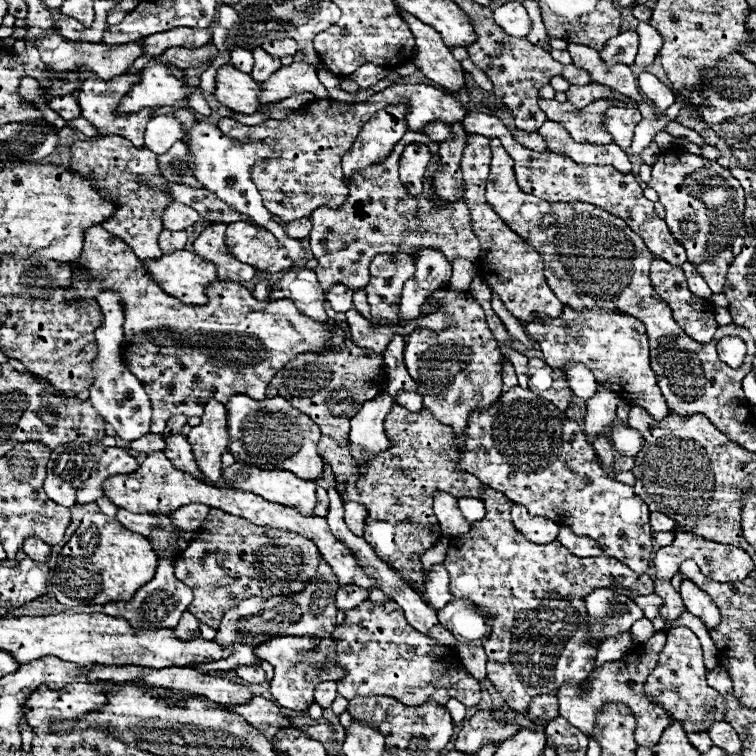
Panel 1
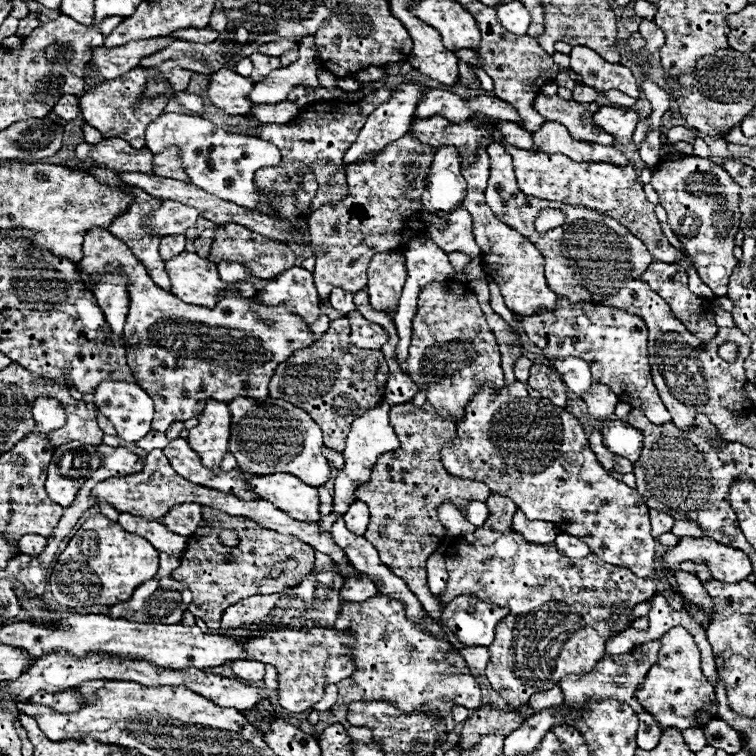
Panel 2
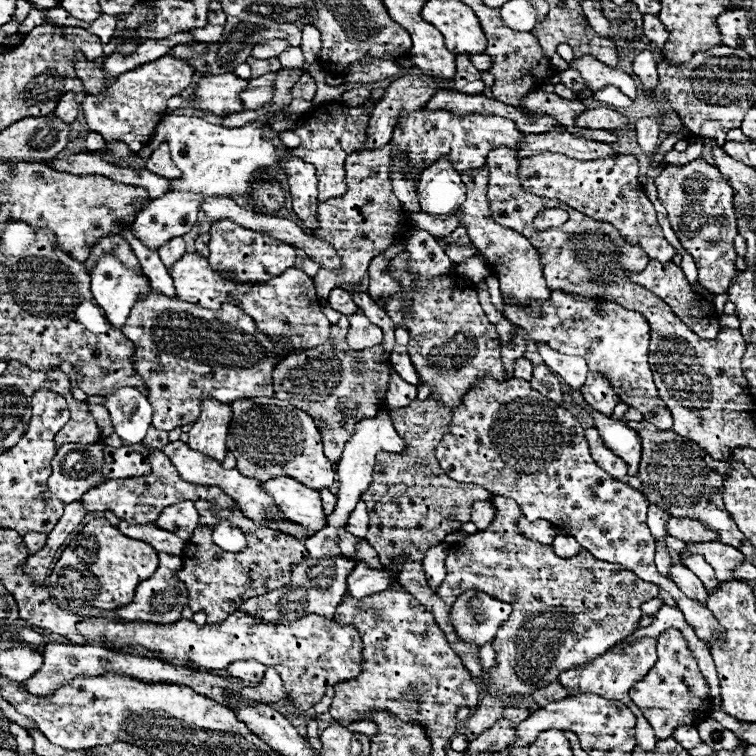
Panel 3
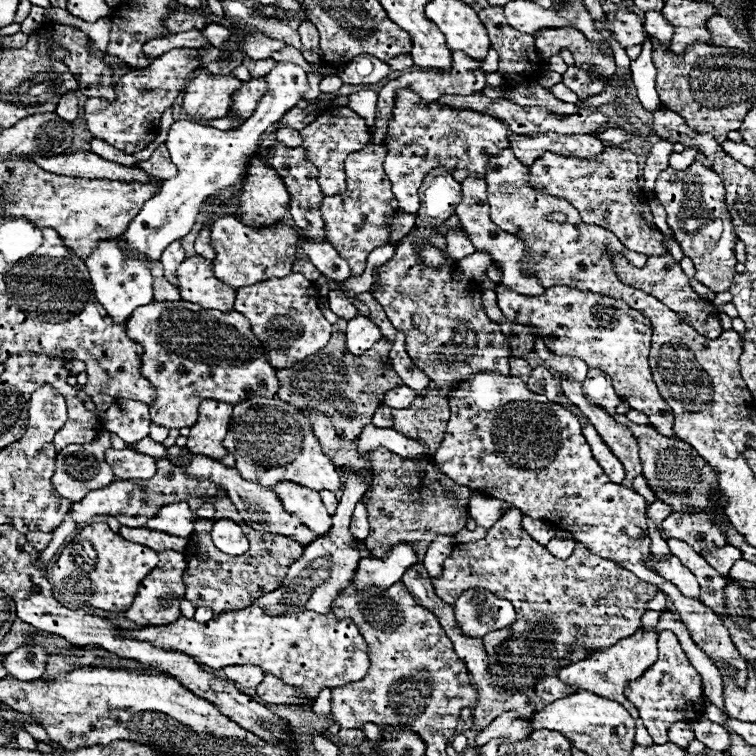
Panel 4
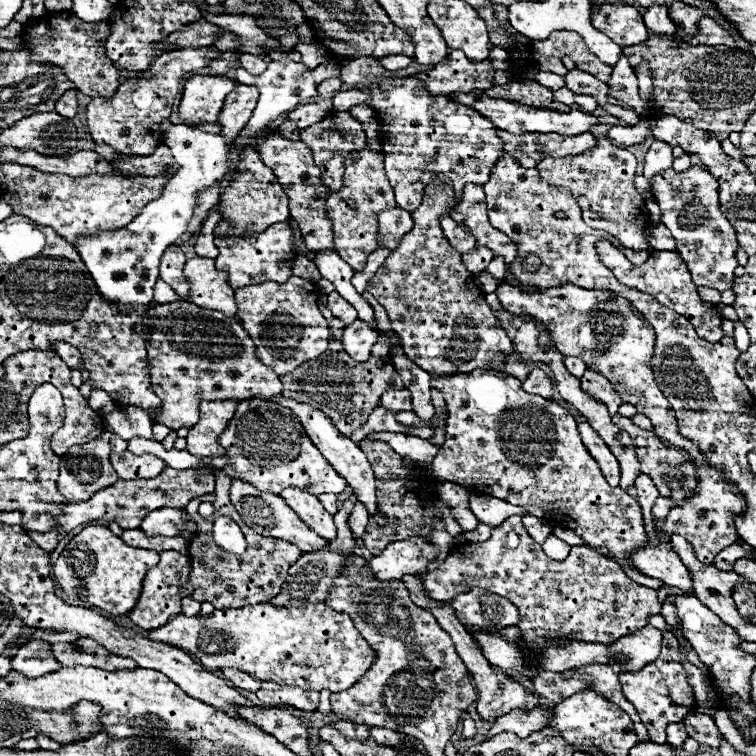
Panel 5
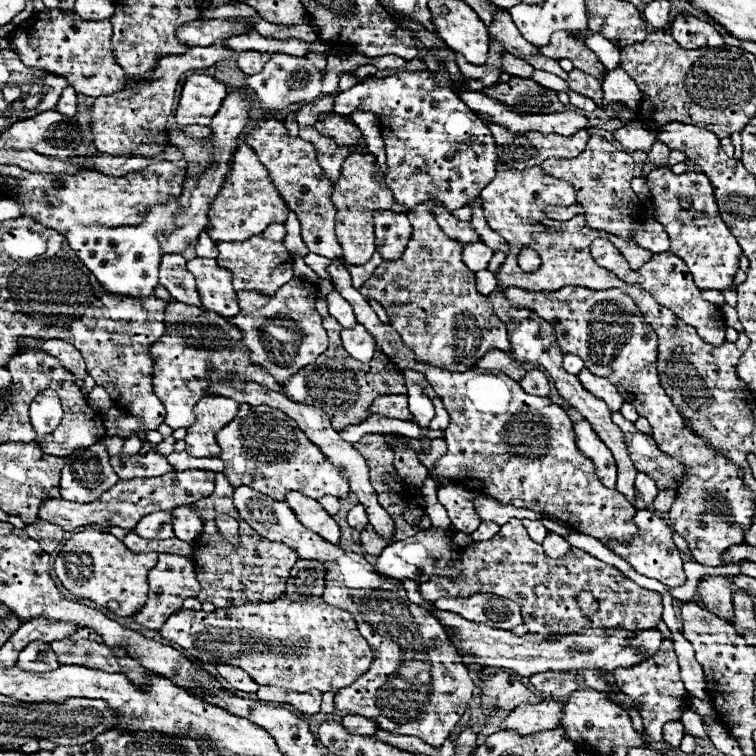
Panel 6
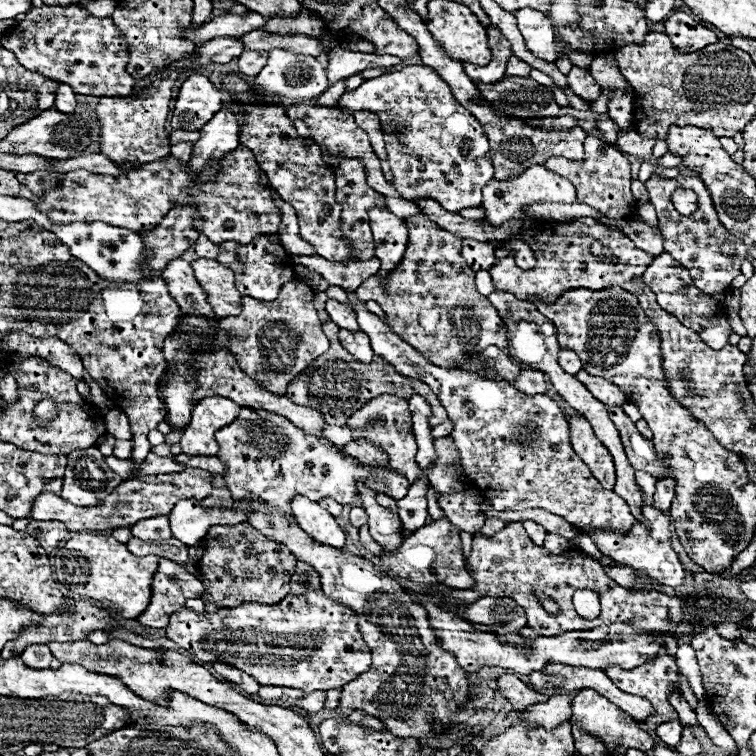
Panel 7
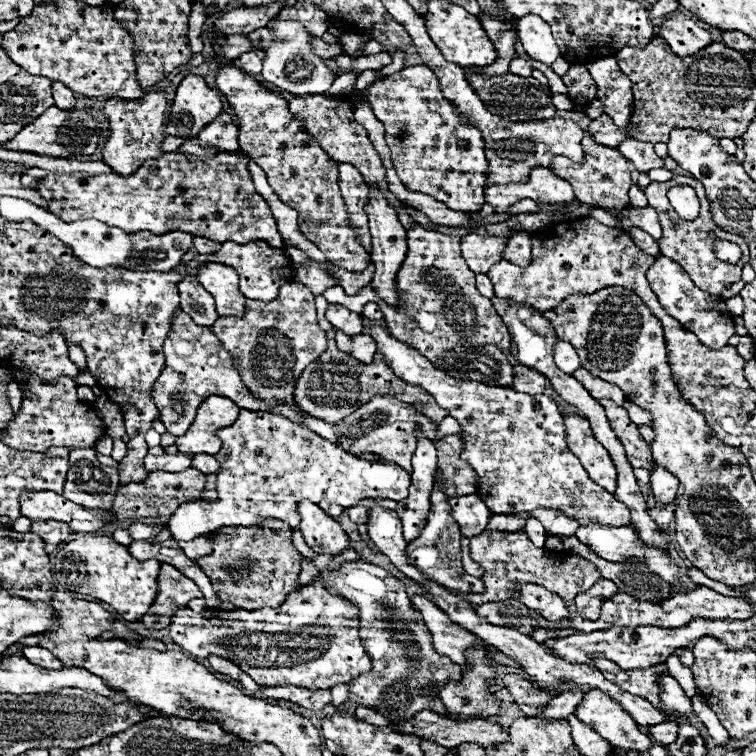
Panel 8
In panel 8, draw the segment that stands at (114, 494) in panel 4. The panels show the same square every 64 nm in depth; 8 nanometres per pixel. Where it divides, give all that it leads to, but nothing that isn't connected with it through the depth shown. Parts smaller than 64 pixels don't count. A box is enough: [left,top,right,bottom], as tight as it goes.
[20,468,206,532]

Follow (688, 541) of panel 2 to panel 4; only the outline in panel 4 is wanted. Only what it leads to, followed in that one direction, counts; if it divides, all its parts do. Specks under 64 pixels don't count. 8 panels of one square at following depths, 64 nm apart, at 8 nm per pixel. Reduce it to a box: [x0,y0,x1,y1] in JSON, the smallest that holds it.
[704,546,742,574]

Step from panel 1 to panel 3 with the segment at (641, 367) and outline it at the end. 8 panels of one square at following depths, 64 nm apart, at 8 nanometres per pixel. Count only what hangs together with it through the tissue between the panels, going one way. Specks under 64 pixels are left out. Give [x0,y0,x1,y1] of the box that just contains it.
[504,290,672,430]

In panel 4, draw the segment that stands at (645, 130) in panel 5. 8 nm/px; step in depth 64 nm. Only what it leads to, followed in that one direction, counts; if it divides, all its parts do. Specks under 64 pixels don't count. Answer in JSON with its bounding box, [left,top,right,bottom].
[594,128,630,146]

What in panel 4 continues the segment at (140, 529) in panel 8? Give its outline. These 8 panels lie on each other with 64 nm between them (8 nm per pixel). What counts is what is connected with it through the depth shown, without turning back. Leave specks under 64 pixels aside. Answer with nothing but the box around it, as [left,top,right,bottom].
[146,502,194,538]

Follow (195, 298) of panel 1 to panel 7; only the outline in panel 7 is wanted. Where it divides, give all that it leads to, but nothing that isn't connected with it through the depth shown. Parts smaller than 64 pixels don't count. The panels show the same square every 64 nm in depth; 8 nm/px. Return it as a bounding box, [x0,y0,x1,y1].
[192,258,242,316]

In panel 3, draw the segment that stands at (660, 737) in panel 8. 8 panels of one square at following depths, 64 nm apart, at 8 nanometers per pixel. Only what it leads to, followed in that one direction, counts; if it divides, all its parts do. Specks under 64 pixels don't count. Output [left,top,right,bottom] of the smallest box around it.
[672,728,702,750]

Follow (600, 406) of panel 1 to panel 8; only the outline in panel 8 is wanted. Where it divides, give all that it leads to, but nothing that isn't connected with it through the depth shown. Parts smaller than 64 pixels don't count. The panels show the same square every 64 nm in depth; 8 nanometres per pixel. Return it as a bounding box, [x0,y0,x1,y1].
[572,368,626,404]

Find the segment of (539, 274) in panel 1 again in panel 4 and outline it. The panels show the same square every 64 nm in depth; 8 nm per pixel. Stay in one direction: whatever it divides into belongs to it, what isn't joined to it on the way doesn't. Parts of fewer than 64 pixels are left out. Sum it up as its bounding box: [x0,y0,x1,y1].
[456,178,544,296]

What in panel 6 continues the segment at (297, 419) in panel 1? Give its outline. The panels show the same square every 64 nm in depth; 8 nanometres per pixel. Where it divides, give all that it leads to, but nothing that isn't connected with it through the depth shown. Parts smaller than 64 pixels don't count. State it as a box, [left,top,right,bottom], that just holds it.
[216,404,350,500]

